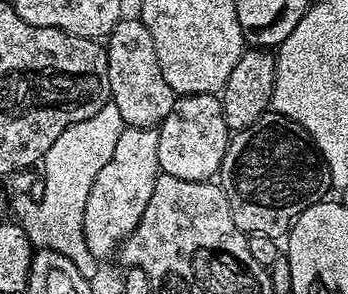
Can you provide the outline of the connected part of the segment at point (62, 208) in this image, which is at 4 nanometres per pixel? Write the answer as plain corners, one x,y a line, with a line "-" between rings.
109,102
93,117
85,117
85,121
77,121
49,145
49,149
43,155
41,168
43,167
43,196
37,200
39,211
31,215
32,221
39,225
39,231
47,235
48,244
53,245
54,250
63,252
73,262
80,264
88,258
85,245
85,203
89,201
89,191
93,189
93,183
97,181
97,175
113,157
113,149
117,149
117,137
121,137
125,124
117,105

